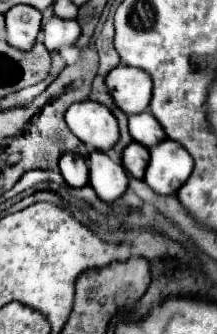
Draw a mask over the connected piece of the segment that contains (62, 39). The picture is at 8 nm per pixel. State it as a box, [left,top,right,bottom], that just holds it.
[43,18,81,52]

